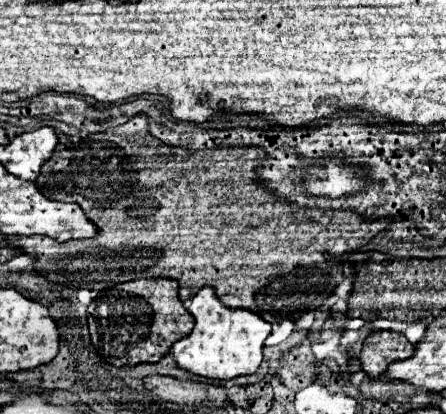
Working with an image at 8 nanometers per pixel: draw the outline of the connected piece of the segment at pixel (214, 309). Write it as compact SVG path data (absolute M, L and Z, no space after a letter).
M212 286L198 290L188 304L188 312L194 316L194 330L170 348L170 354L180 368L212 380L230 380L258 370L262 362L262 346L270 334L270 324L266 320L250 310L224 306L216 300Z

